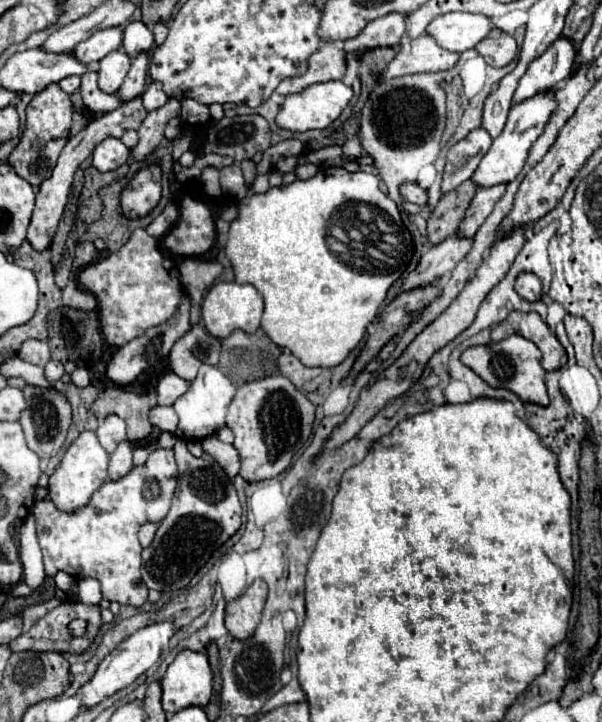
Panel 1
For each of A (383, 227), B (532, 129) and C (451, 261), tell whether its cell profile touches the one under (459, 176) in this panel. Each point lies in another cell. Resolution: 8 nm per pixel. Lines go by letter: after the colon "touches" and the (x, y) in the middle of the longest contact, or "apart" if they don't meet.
A: apart
B: touches (480, 159)
C: apart

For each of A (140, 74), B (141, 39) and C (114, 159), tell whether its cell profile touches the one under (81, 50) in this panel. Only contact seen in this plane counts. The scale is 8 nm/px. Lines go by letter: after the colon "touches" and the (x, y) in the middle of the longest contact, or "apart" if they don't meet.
A: apart
B: touches (122, 37)
C: apart

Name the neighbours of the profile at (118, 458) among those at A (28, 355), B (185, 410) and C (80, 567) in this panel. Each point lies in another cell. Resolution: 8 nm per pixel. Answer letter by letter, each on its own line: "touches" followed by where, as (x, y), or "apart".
A: apart
B: apart
C: touches (122, 476)

